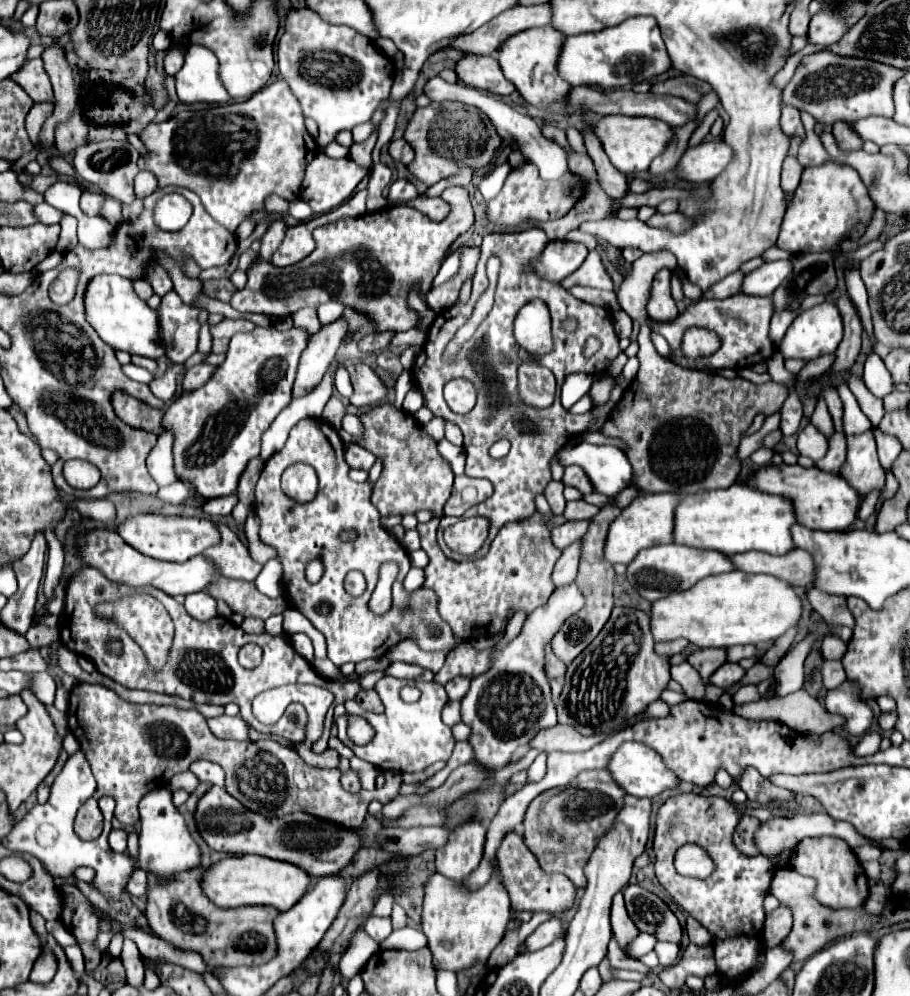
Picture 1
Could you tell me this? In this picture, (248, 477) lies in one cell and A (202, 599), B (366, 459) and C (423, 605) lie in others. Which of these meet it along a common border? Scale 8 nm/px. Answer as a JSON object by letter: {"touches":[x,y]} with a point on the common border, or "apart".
{"A":"apart","B":"apart","C":{"touches":[253,493]}}

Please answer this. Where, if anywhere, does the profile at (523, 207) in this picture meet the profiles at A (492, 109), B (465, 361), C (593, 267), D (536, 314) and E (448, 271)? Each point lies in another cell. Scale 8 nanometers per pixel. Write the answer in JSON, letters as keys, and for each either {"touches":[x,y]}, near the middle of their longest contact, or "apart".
{"A":{"touches":[540,174]},"B":{"touches":[515,231]},"C":"apart","D":"apart","E":"apart"}

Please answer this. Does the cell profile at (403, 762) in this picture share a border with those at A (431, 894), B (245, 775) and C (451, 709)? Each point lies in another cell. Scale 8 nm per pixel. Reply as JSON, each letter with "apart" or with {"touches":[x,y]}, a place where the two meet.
{"A":"apart","B":{"touches":[392,771]},"C":{"touches":[441,716]}}

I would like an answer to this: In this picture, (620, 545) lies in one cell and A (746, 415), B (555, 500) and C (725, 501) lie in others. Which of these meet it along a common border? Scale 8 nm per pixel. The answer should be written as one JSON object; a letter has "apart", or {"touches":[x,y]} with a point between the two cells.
{"A":{"touches":[663,491]},"B":"apart","C":{"touches":[674,518]}}

